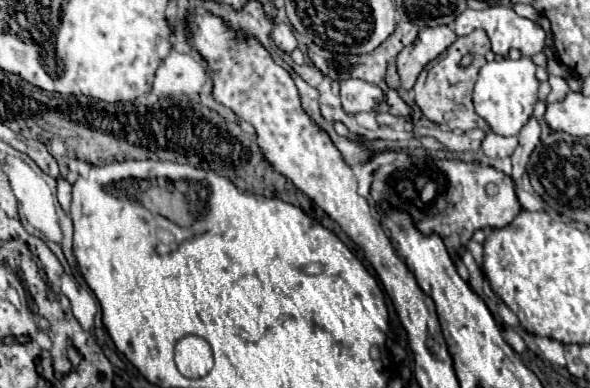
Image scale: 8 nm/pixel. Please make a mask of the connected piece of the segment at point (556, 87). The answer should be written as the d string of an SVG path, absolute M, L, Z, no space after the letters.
M550 75L548 82L551 86L551 92L548 95L546 102L549 104L563 100L565 94L567 94L567 92L570 90L566 80L554 75Z

